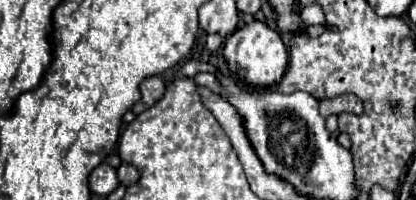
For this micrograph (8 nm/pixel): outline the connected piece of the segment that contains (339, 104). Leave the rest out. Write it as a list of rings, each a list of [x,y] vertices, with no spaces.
[[[339,95],[335,99],[325,99],[321,101],[319,113],[323,117],[329,115],[341,115],[341,113],[353,113],[353,115],[361,115],[363,113],[363,101],[357,95]]]

